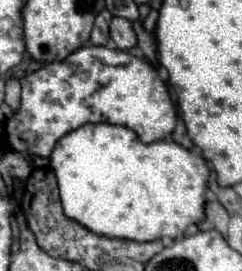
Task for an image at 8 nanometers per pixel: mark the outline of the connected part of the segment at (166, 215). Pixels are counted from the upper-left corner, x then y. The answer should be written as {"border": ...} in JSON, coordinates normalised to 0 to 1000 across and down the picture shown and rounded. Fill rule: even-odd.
{"border":[[[446,450],[347,458],[231,524],[207,568],[207,620],[240,664],[273,804],[339,827],[388,863],[620,893],[678,871],[736,878],[785,827],[818,827],[818,812],[835,812],[835,753],[851,745],[843,701],[868,627],[826,568],[802,568],[727,524],[653,517],[628,531],[587,531],[562,487],[521,465],[471,465]]]}

